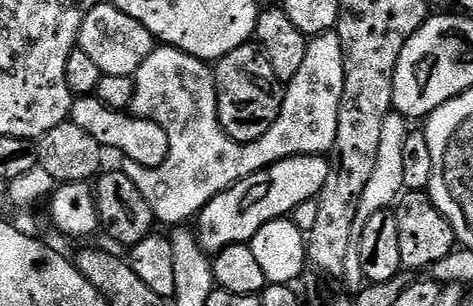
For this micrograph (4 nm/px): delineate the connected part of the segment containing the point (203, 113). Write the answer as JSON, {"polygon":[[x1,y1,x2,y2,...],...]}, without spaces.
{"polygon":[[337,30,313,36,306,44,304,65,300,65,296,77,285,88,282,112,272,129,256,141,237,143,226,136,218,120,218,98,208,93,207,64,175,47,155,46,132,77,134,95,129,110,164,129,168,135,167,159,158,168,144,168,134,160,123,158,120,170,144,193,144,201,152,205,159,224,185,224,197,216,209,199,252,173,293,155,325,156,333,152,345,72]]}

